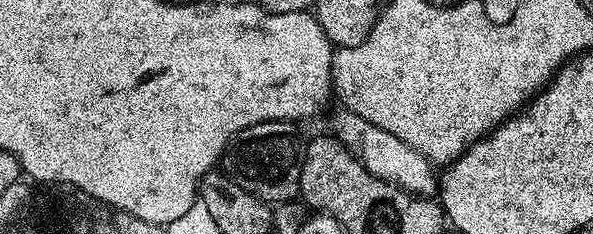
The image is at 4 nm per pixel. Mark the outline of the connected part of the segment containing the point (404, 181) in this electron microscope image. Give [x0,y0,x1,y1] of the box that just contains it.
[333,107,439,198]

